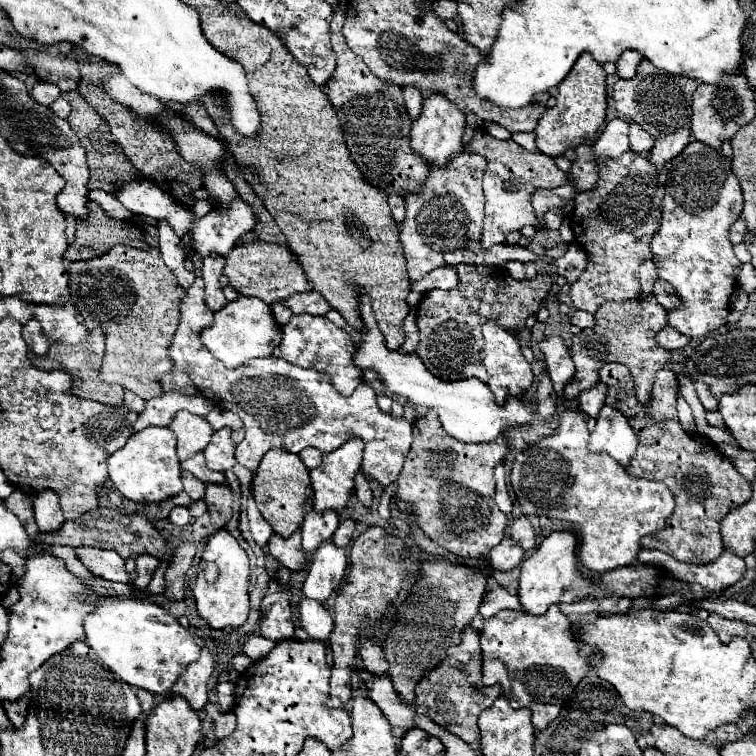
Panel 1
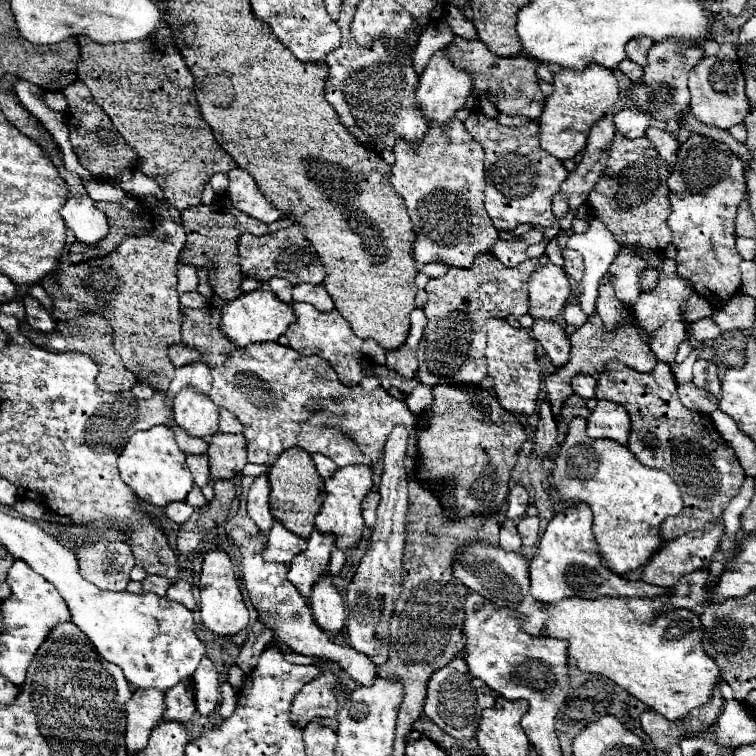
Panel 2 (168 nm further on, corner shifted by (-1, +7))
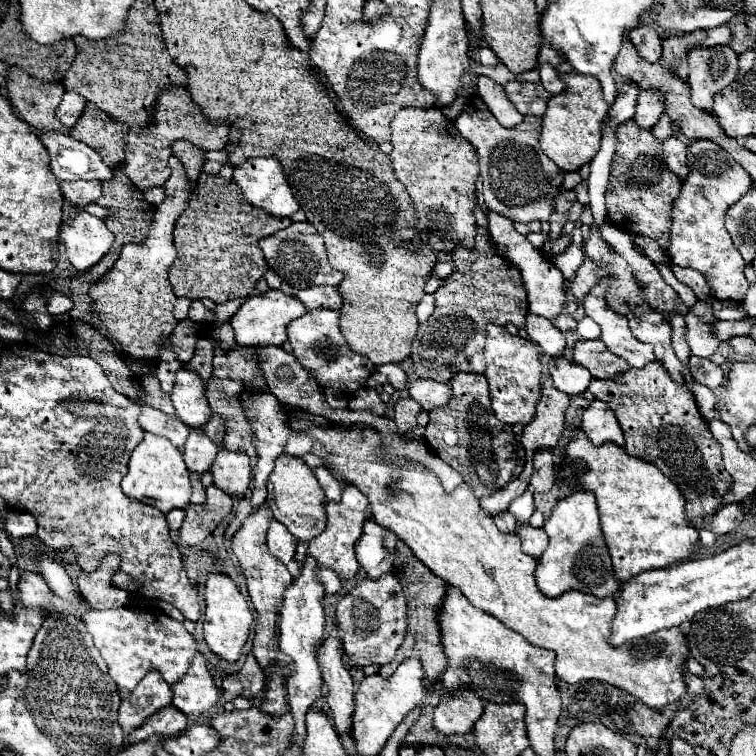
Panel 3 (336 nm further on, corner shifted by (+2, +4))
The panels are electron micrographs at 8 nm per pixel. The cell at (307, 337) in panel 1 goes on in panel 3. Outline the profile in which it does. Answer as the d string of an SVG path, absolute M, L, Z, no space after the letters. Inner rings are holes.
M329 309L307 311L305 315L289 323L287 341L291 343L297 361L309 373L313 373L323 387L333 387L351 395L367 387L367 379L375 371L375 365L365 355L357 355L351 349L347 349L347 341L339 331L339 311L329 311Z

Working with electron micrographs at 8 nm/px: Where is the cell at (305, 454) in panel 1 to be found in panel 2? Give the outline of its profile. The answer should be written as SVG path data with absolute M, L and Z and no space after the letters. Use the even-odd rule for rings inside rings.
M312 454L312 460L314 460L314 464L316 464L318 474L320 474L324 480L328 480L328 478L336 472L336 468L338 468L330 458L326 458L326 456L322 456L322 454Z

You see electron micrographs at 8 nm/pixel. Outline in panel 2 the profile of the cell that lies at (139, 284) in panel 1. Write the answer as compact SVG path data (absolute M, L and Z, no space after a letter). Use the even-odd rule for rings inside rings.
M156 202L156 224L160 224L162 234L142 234L142 236L130 236L122 240L122 244L104 258L94 258L82 264L70 264L60 272L54 272L52 276L46 276L40 284L54 300L52 314L58 320L74 318L82 312L100 314L108 320L108 324L114 330L114 348L122 356L124 366L134 372L136 378L148 380L154 388L166 388L170 380L174 378L174 366L168 358L168 346L172 342L180 342L180 326L182 326L182 304L180 296L176 292L176 272L178 272L178 254L184 248L186 234L180 224L180 212L172 208L168 202Z

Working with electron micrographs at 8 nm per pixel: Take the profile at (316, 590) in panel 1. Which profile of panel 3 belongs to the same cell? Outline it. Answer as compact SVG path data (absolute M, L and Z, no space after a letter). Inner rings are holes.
M325 637L321 643L317 643L317 663L323 675L323 681L329 687L329 695L327 695L327 703L333 711L333 719L335 719L335 727L341 735L341 741L345 745L345 751L349 755L353 755L353 751L349 751L349 715L353 715L353 681L349 671L343 665L343 647L341 647L341 639L339 637Z

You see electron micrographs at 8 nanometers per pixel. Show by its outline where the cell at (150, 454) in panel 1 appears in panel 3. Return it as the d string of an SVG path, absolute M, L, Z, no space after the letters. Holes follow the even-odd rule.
M145 433L143 441L133 449L129 459L127 475L121 481L123 493L157 507L161 513L169 513L171 509L185 509L191 497L189 471L183 461L183 453L171 445L167 439Z

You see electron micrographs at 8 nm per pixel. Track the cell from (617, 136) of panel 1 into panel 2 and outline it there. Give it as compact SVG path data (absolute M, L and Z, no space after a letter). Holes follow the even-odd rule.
M626 108L614 116L616 130L626 138L640 138L652 124L652 116L640 108Z

